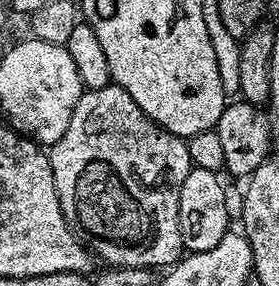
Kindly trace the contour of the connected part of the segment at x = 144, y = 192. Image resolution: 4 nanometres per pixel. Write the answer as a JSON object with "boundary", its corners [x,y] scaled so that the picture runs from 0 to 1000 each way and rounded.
{"boundary":[[[401,294],[344,315],[301,311],[233,476],[179,514],[176,549],[233,769],[323,850],[358,906],[384,913],[373,920],[387,934],[609,937],[659,899],[642,717],[649,643],[663,643],[663,615],[692,587],[677,517],[659,486],[609,469],[505,392],[448,308]]]}

